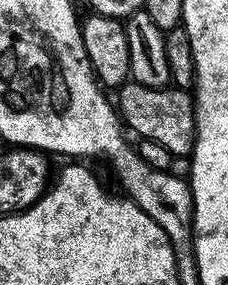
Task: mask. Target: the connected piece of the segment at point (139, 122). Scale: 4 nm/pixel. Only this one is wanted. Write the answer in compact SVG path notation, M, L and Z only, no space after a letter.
M126 81L116 88L115 95L116 110L130 132L133 130L141 139L156 141L174 157L188 156L192 152L197 116L194 96L188 90L172 85L148 87L142 83Z

